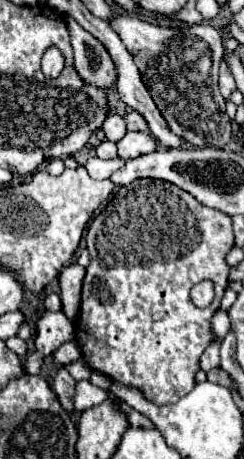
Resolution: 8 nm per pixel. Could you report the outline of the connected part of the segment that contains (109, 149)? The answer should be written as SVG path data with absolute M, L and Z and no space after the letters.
M110 140L98 144L98 146L96 146L96 156L98 156L98 158L118 158L116 144L110 142Z

